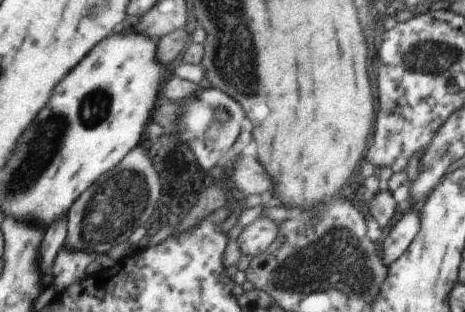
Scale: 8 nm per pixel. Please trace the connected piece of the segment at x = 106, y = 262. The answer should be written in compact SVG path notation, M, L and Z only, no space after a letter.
M69 246L61 248L59 256L55 258L55 266L53 266L53 276L55 276L53 290L57 292L57 296L61 296L63 292L67 292L75 284L81 284L87 278L87 266L91 262L95 262L95 260L99 260L99 264L101 264L103 270L113 268L113 266L119 264L109 254L79 252L79 250L73 250Z

